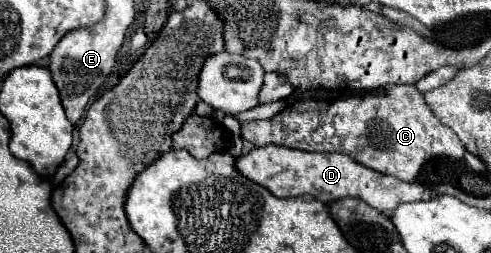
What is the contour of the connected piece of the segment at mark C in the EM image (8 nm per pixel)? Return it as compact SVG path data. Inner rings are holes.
M393 85L381 91L353 95L337 101L297 101L289 107L285 107L281 113L277 113L271 119L263 121L245 121L241 123L241 137L255 147L265 145L283 145L291 149L301 151L317 151L317 153L343 153L355 159L357 163L383 173L397 177L401 181L415 181L419 175L419 169L425 161L437 155L447 155L453 159L463 159L465 147L455 135L455 131L447 125L443 125L427 107L423 95L415 89L415 85Z

